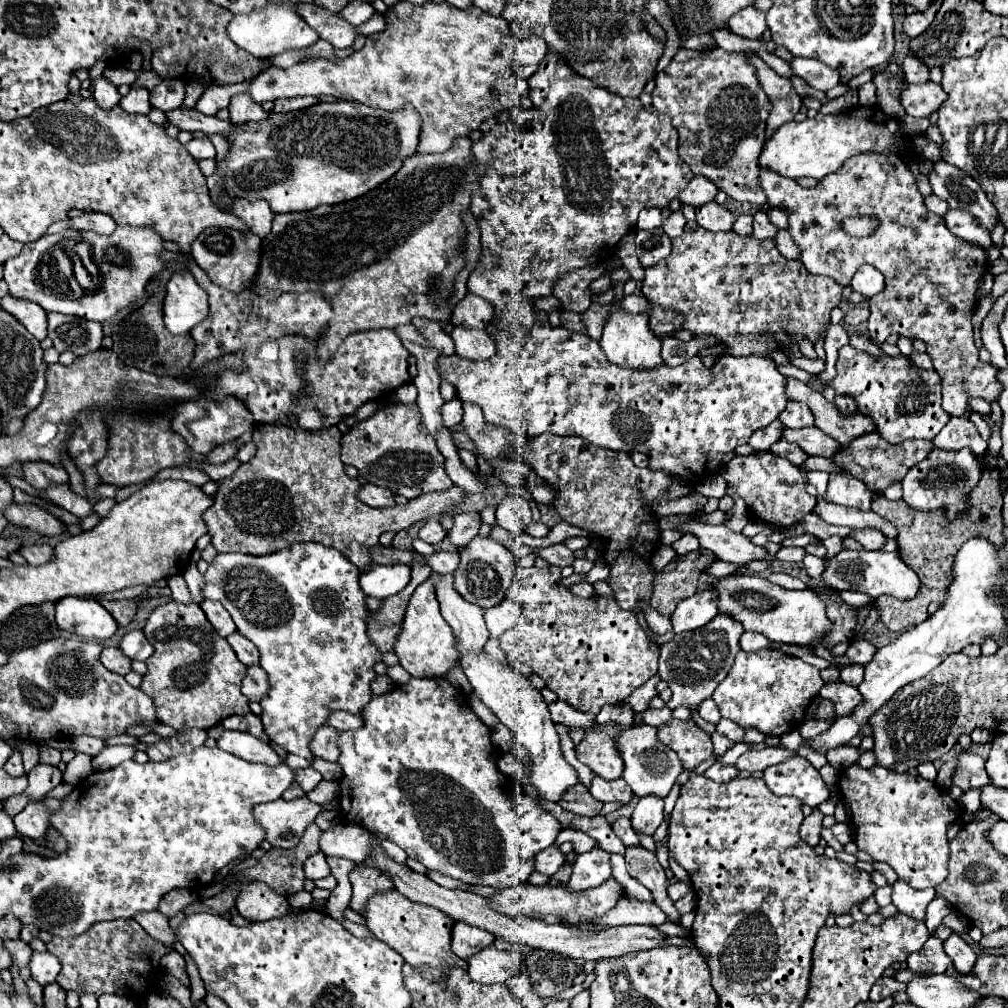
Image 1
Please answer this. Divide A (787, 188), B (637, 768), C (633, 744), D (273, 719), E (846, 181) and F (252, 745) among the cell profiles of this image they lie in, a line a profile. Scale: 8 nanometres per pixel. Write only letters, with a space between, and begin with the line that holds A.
A E
B C
D
F

